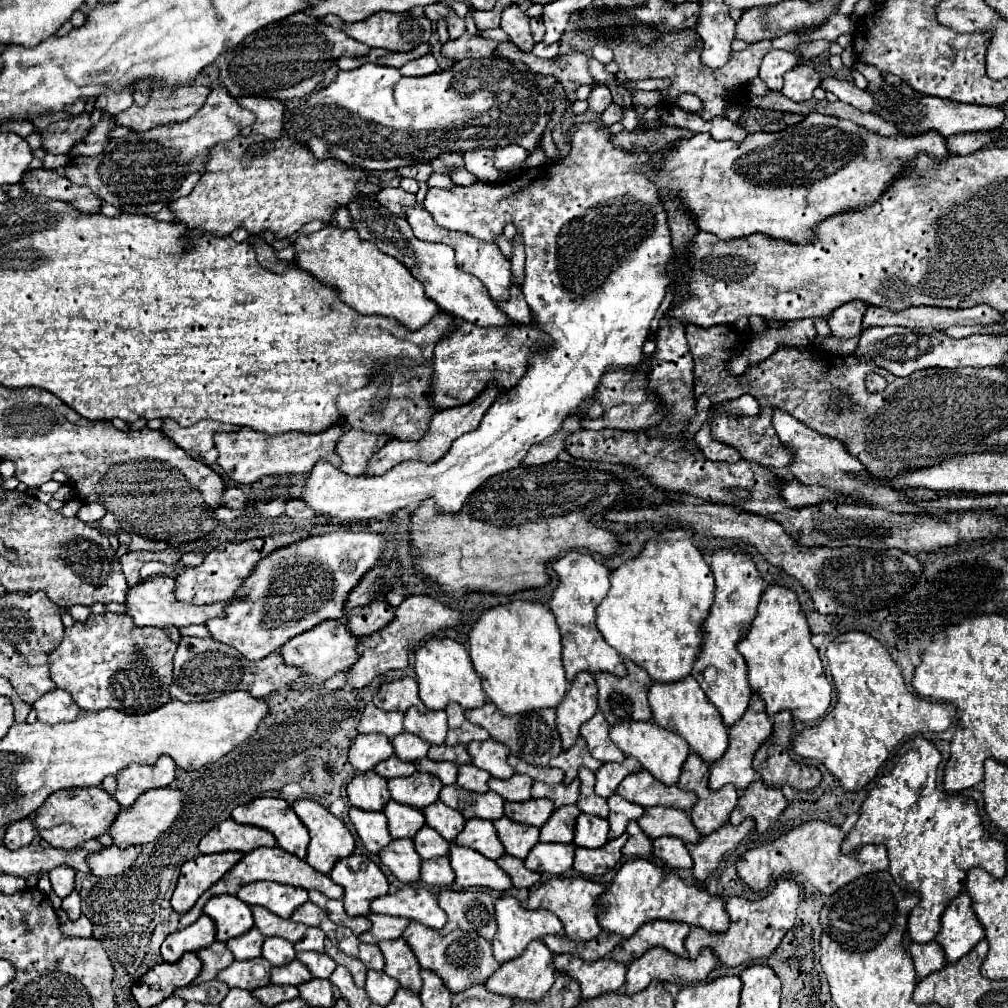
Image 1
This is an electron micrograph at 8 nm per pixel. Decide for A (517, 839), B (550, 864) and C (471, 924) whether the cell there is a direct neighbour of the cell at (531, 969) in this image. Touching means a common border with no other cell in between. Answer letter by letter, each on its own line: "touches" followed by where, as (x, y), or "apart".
A: apart
B: apart
C: apart

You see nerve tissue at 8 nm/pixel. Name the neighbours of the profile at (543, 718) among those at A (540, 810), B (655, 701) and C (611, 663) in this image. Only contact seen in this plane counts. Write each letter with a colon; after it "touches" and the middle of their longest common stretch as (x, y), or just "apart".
A: apart
B: apart
C: apart

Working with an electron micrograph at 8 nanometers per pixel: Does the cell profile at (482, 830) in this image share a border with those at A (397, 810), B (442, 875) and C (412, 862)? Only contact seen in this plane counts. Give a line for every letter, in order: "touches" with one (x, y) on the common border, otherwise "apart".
A: apart
B: apart
C: apart

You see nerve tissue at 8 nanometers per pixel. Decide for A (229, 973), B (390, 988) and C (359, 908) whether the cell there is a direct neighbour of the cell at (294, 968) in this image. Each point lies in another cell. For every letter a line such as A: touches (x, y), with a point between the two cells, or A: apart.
A: touches (270, 974)
B: apart
C: apart

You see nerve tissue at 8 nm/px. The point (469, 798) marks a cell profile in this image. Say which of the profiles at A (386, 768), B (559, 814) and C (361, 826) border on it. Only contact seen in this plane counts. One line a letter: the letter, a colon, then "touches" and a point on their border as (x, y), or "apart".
A: apart
B: apart
C: apart

